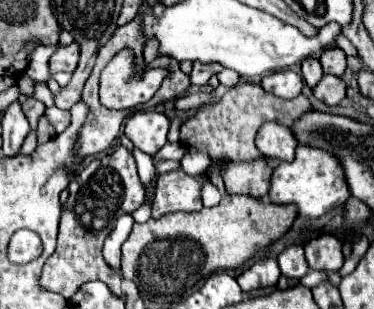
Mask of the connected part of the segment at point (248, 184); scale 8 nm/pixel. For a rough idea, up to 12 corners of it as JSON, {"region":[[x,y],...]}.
{"region":[[222,165],[226,192],[262,199],[272,167]]}

